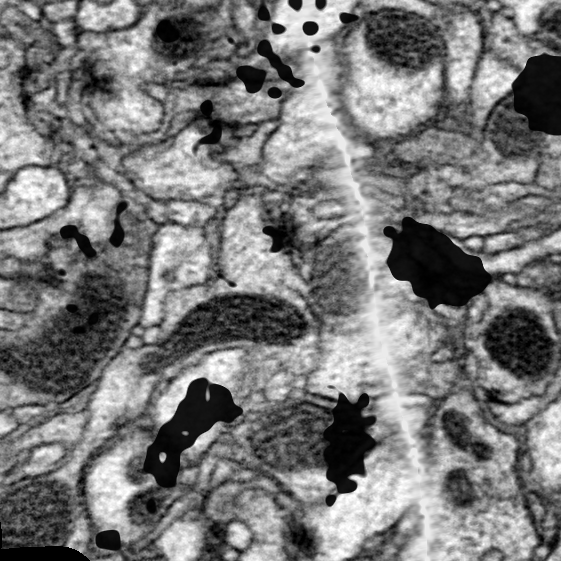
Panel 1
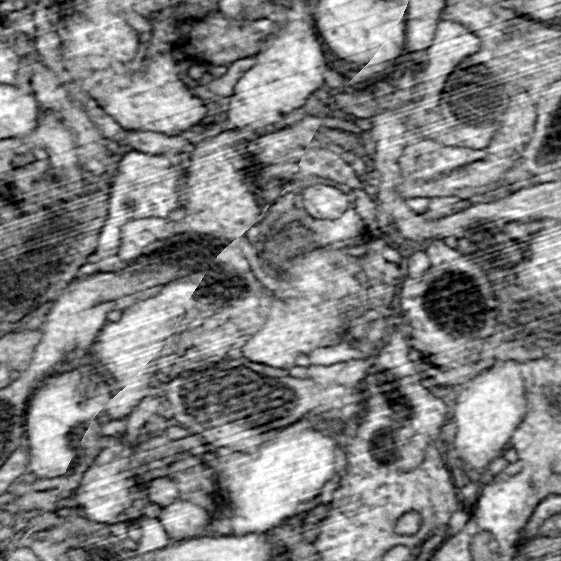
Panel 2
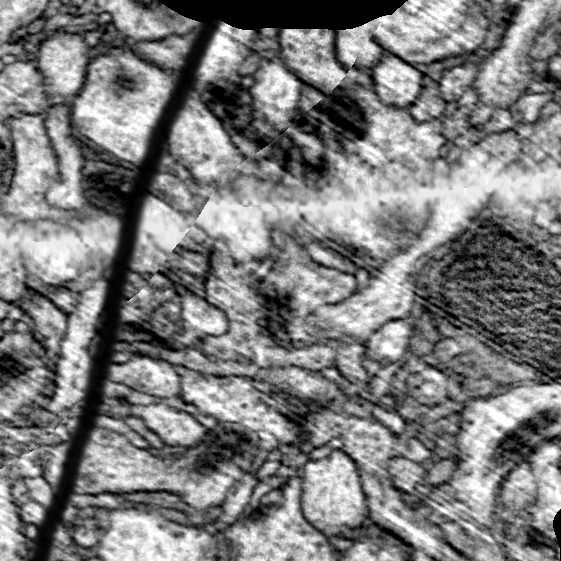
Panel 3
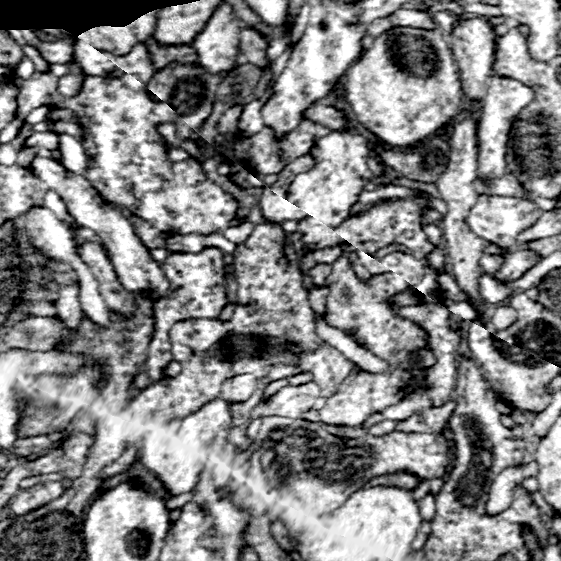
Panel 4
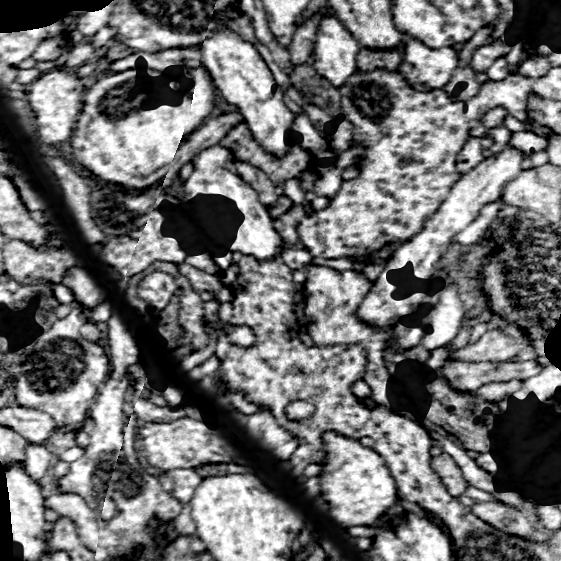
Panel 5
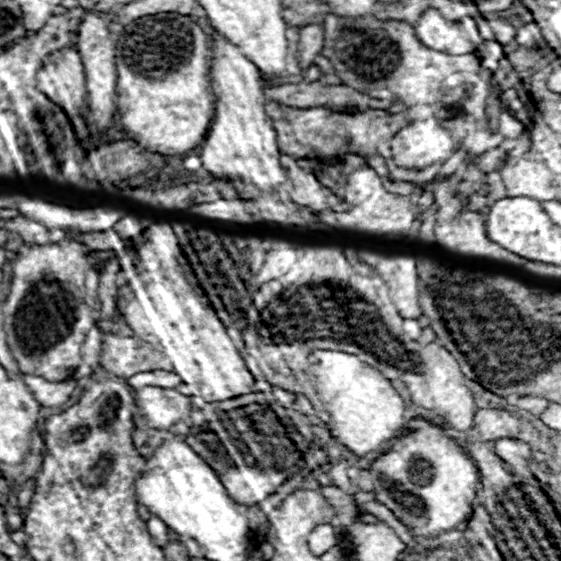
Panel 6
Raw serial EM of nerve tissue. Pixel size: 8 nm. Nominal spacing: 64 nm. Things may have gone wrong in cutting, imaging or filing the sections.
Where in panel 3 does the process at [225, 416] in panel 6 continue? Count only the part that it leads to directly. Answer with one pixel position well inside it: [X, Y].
[95, 460]

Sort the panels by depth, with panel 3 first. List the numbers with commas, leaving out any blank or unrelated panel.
3, 5, 4, 2, 1, 6

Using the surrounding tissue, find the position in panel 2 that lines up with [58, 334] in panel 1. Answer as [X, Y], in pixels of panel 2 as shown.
[15, 254]

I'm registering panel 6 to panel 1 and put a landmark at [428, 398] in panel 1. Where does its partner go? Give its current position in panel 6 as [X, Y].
[135, 376]

